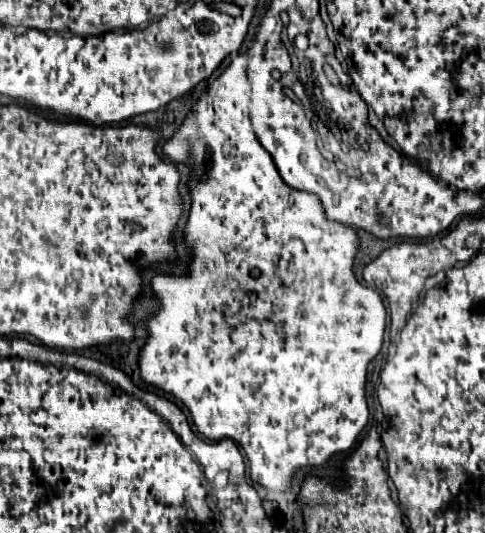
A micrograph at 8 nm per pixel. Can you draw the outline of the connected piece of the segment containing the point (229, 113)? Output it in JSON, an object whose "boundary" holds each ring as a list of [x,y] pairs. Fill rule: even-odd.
{"boundary":[[[237,55],[237,57],[233,57],[233,61],[231,61],[231,65],[225,69],[225,73],[209,85],[209,91],[207,91],[205,95],[199,97],[197,105],[195,105],[193,111],[187,115],[183,127],[181,127],[181,129],[179,129],[179,131],[177,131],[177,133],[165,143],[165,147],[163,147],[163,153],[165,153],[169,159],[173,159],[173,161],[195,159],[197,163],[201,163],[203,159],[207,159],[207,161],[209,161],[209,171],[203,171],[203,167],[197,165],[197,169],[195,169],[195,177],[193,177],[193,181],[191,181],[193,207],[191,207],[191,213],[189,213],[189,221],[187,221],[187,225],[185,225],[185,239],[187,239],[187,245],[189,245],[191,251],[193,251],[193,263],[191,263],[191,271],[189,271],[189,275],[187,275],[187,277],[173,277],[173,275],[157,273],[157,275],[153,277],[153,289],[155,289],[157,295],[159,295],[161,309],[159,309],[157,315],[149,321],[149,343],[147,343],[147,345],[141,349],[141,353],[139,353],[139,367],[141,367],[141,377],[143,377],[147,383],[157,385],[157,387],[163,389],[165,393],[169,393],[169,395],[181,399],[181,401],[187,405],[187,409],[189,409],[189,413],[191,413],[191,417],[193,417],[193,423],[195,423],[197,431],[199,431],[203,437],[213,439],[213,441],[221,441],[221,439],[231,439],[231,441],[235,441],[235,443],[245,451],[245,455],[247,455],[247,459],[249,459],[249,469],[251,469],[249,475],[251,475],[251,479],[253,479],[255,483],[267,487],[267,489],[273,489],[273,491],[287,491],[287,489],[289,489],[289,483],[291,483],[291,477],[293,477],[293,473],[295,473],[297,469],[321,467],[321,465],[325,465],[325,463],[329,461],[329,457],[333,457],[333,455],[337,455],[337,453],[341,453],[341,451],[349,451],[349,449],[355,445],[355,441],[357,441],[359,433],[363,431],[363,427],[367,425],[367,421],[369,421],[369,409],[367,409],[367,399],[365,399],[367,365],[371,363],[371,359],[379,353],[379,349],[381,349],[381,345],[383,345],[385,315],[387,315],[387,313],[385,313],[385,307],[383,307],[383,301],[381,301],[379,293],[377,293],[375,289],[371,289],[371,287],[363,287],[363,285],[355,279],[355,275],[353,275],[353,257],[355,257],[357,247],[359,247],[357,233],[355,233],[351,227],[345,227],[345,225],[341,225],[341,223],[335,223],[335,221],[325,219],[325,211],[323,211],[321,201],[319,201],[317,195],[313,195],[313,193],[305,193],[305,191],[297,191],[297,189],[289,187],[289,185],[281,179],[281,175],[279,175],[279,171],[277,171],[277,167],[275,167],[271,155],[269,155],[269,153],[261,147],[261,143],[257,141],[257,137],[255,137],[255,133],[253,133],[253,129],[251,129],[251,121],[249,121],[249,93],[251,93],[251,87],[249,87],[249,79],[247,79],[247,75],[245,75],[245,59],[247,59],[245,55]],[[251,269],[259,269],[261,275],[259,275],[259,277],[251,277],[251,275],[249,275]]]}

